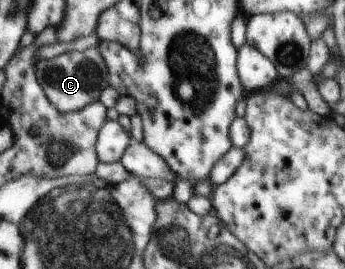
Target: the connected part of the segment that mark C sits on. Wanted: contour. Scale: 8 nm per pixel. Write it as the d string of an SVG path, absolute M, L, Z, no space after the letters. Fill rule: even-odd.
M90 47L85 51L64 52L59 56L40 60L35 66L35 75L52 106L62 114L78 112L88 104L98 101L102 90L109 86L107 66L98 47Z

